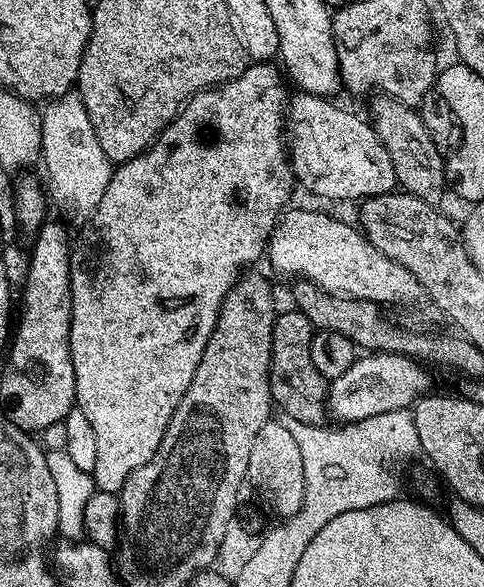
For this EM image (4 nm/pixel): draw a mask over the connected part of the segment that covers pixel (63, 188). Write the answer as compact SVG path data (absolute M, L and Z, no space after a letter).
M71 90L64 96L56 97L43 109L42 113L40 156L45 170L48 171L47 195L55 207L57 204L62 211L69 212L77 222L83 222L91 216L93 210L98 206L98 202L102 202L102 194L106 194L106 186L110 186L114 165L106 158L106 150L102 150L98 136L94 134L94 126L90 126L90 116L86 114L86 106L82 106L79 92Z

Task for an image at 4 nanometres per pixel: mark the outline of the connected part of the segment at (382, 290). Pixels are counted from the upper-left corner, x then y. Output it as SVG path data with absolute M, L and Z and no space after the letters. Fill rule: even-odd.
M294 208L281 215L268 240L266 260L272 263L274 271L291 278L306 279L321 291L335 296L369 300L379 306L416 304L425 299L418 278L414 278L406 266L398 266L394 258L386 258L382 250L365 238L359 227L351 228L346 221L324 212Z

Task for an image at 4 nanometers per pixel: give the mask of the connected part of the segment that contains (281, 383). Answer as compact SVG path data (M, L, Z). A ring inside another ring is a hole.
M297 310L284 312L272 321L272 357L268 382L273 405L281 408L281 413L290 418L298 418L298 422L307 424L325 423L326 401L328 399L329 381L325 380L318 370L314 370L314 362L310 362L310 342L314 335L314 327L303 313Z

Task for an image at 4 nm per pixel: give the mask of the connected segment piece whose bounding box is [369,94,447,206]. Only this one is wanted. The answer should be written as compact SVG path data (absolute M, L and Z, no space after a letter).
M383 94L373 97L370 104L370 122L386 147L393 163L397 185L407 194L423 199L427 203L439 205L447 189L447 165L441 153L426 133L419 113L409 104L398 103Z

